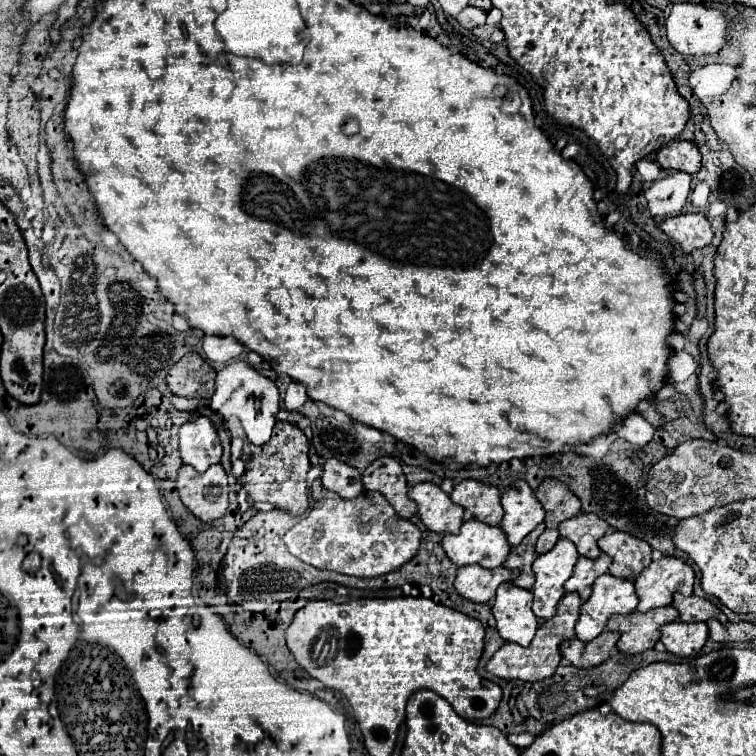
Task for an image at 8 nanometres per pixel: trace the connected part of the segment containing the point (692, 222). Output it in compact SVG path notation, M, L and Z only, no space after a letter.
M682 214L676 218L666 218L660 228L668 238L680 244L684 254L704 248L714 236L704 214Z

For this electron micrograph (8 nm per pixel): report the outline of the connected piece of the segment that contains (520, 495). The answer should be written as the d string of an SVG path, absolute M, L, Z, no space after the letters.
M516 480L502 494L502 508L504 520L500 526L504 528L510 546L518 546L524 536L528 536L540 522L544 522L546 514L526 480Z

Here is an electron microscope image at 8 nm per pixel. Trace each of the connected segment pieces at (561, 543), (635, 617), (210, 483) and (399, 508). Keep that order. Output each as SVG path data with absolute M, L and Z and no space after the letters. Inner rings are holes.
M560 538L550 552L540 554L534 560L532 568L536 574L536 584L532 588L532 594L534 594L534 614L538 618L548 620L556 614L558 602L566 594L564 582L572 576L578 558L580 554L576 546L570 540Z
M664 606L664 608L654 608L646 614L642 612L632 612L632 614L614 614L612 620L608 620L608 628L620 632L618 640L618 650L626 654L640 654L650 648L660 638L660 626L666 622L674 622L678 618L676 608Z
M220 464L198 472L192 466L182 466L176 478L182 504L200 520L214 522L228 510L228 476Z
M394 456L376 458L364 470L362 482L364 482L366 490L382 492L400 516L404 516L404 518L414 516L416 502L408 498L408 484L406 484L402 464L398 458L394 458Z

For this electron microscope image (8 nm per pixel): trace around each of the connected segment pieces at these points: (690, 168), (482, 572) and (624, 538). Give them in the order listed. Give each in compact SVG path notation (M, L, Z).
M672 140L658 152L656 162L664 170L682 170L688 174L696 174L700 170L700 152L692 142Z
M470 564L470 566L460 566L456 574L456 590L464 598L472 602L488 602L494 598L496 588L502 582L514 580L518 576L516 570L508 570L504 566L498 566L494 570L482 568L480 564Z
M616 530L612 534L606 534L598 540L598 546L612 558L608 572L618 578L634 580L652 562L650 544L628 532Z

